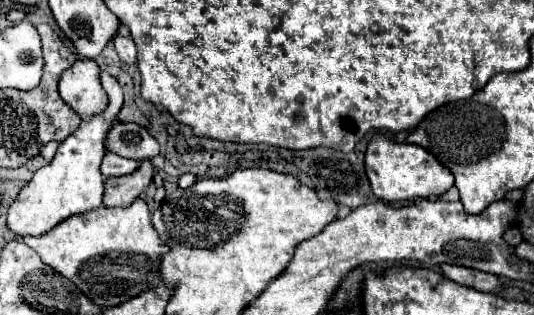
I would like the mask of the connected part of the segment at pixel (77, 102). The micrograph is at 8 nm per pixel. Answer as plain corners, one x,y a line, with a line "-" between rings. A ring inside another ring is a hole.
88,58
74,62
62,74
60,96
82,120
102,114
108,104
108,96
100,86
98,74
98,64

